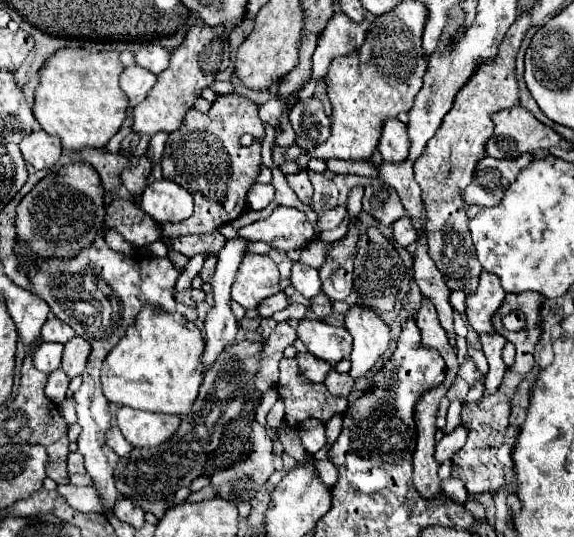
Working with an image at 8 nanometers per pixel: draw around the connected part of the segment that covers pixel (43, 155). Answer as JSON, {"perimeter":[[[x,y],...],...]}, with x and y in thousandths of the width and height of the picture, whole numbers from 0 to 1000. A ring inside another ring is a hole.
{"perimeter":[[[66,242],[49,250],[35,264],[35,279],[42,298],[56,305],[63,317],[84,317],[101,302],[108,272],[101,253],[87,253],[77,242]]]}

